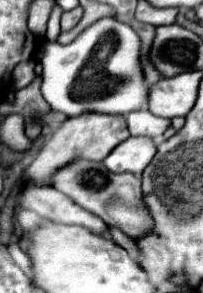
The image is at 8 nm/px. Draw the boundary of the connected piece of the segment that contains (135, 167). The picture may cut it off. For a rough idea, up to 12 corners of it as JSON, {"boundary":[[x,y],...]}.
{"boundary":[[129,137],[105,159],[111,173],[141,175],[155,155],[153,139]]}

